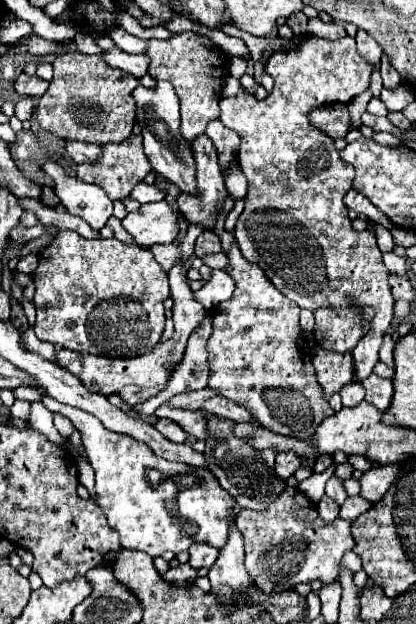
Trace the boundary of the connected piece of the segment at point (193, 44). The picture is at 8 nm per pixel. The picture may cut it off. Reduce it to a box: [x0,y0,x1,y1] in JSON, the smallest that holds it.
[145,31,229,147]

